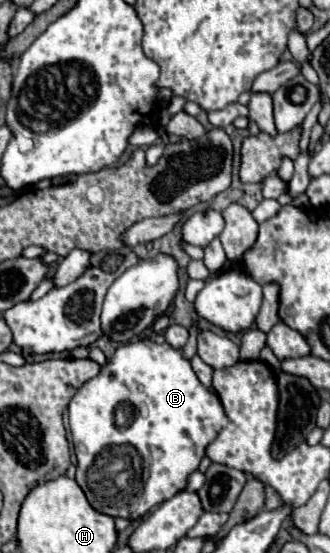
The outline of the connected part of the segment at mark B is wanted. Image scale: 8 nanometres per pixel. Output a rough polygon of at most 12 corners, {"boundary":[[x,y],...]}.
{"boundary":[[120,344],[72,396],[76,482],[132,520],[226,426],[182,350]]}

